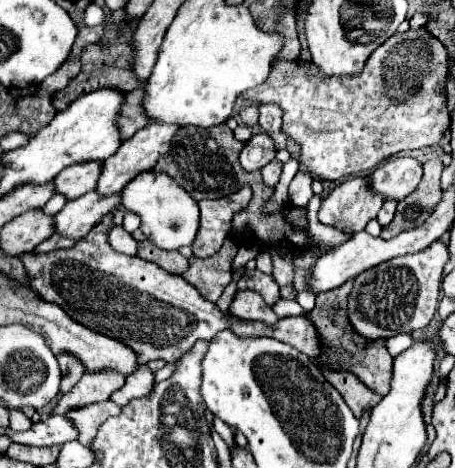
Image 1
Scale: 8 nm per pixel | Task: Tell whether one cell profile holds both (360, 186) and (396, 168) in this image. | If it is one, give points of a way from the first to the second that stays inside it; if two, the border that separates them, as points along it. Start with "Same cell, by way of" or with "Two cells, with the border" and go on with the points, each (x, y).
Two cells, with the border (367, 175), (368, 178), (371, 180), (371, 187), (373, 187), (373, 189), (375, 189), (377, 193), (382, 193), (386, 198)

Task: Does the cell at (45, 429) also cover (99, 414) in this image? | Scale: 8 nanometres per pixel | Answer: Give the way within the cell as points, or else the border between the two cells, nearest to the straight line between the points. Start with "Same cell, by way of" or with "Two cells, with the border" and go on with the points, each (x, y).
Two cells, with the border (68, 415), (71, 418), (71, 421), (75, 422), (75, 425), (79, 430), (78, 440)

